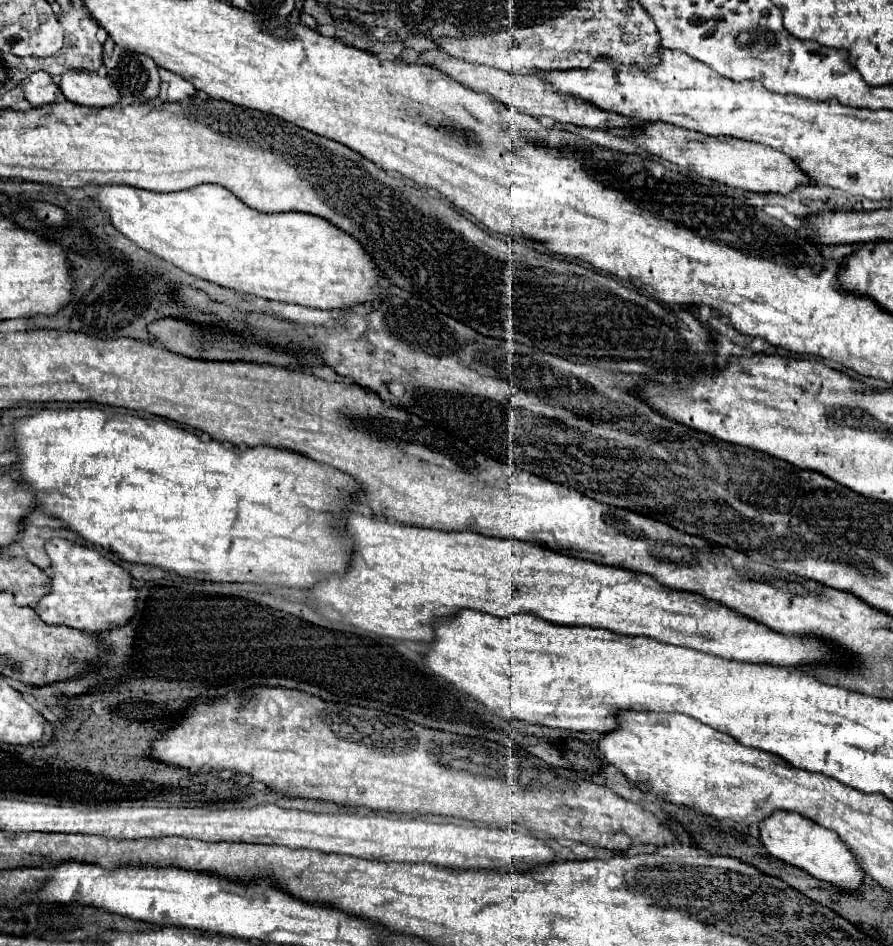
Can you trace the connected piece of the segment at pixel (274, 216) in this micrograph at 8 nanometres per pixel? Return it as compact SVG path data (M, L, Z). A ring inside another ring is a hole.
M94 185L94 201L110 215L112 225L138 247L180 267L182 271L210 283L230 287L264 299L318 307L342 309L356 303L378 299L378 281L382 279L372 259L364 255L362 245L332 227L332 223L308 213L260 213L244 205L222 185L196 185L176 193L154 193L130 185Z

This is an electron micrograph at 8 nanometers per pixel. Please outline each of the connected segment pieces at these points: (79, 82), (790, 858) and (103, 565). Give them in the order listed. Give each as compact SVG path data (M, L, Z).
M68 71L58 79L62 95L78 105L108 107L116 105L120 95L110 77L100 77L88 71Z
M776 811L776 815L770 815L768 819L764 819L764 823L760 823L758 829L760 829L760 839L764 847L772 857L786 861L794 867L800 867L812 877L828 881L838 889L852 891L852 889L858 889L858 885L862 883L864 871L856 863L852 853L846 849L842 839L834 831L820 827L812 819L804 815L796 815L794 811Z
M48 539L46 541L46 553L52 561L52 577L50 577L50 591L36 603L34 611L40 615L44 623L50 625L66 625L88 633L102 633L116 627L122 627L132 615L134 615L134 601L136 601L136 589L132 587L130 573L116 565L114 561L106 559L102 553L90 547L82 547L76 543L70 543L66 539Z

